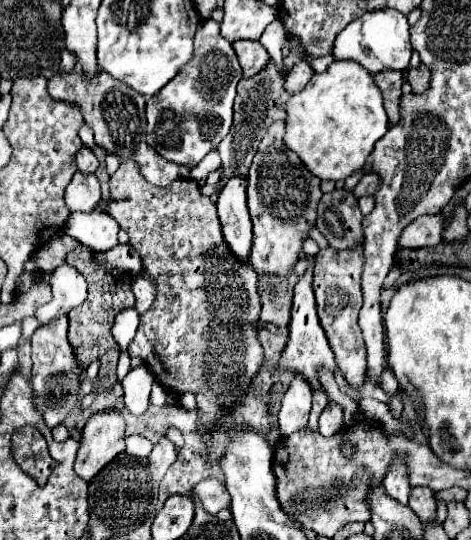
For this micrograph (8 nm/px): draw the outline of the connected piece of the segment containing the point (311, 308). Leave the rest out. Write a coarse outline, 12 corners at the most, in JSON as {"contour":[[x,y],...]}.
{"contour":[[313,267],[295,285],[281,367],[321,389],[317,369],[335,357],[317,321]]}

